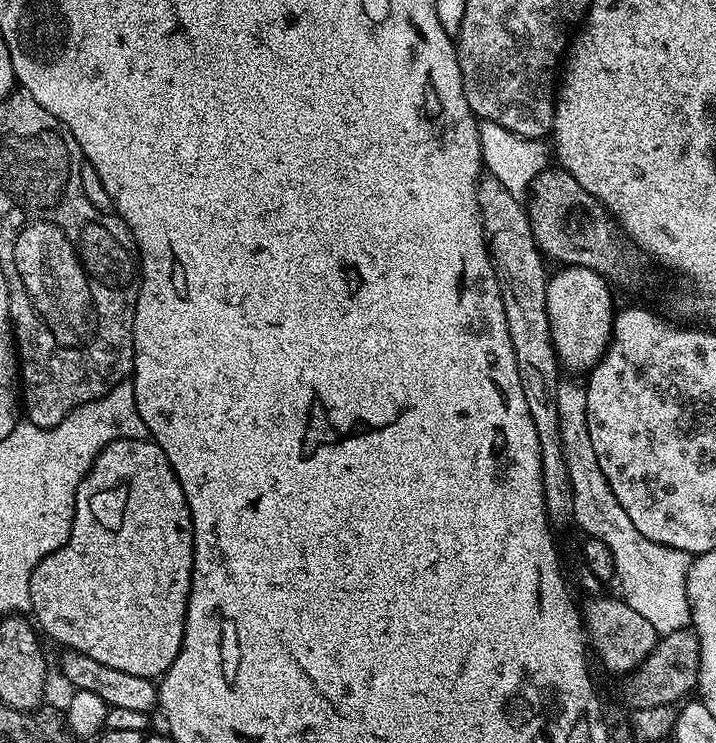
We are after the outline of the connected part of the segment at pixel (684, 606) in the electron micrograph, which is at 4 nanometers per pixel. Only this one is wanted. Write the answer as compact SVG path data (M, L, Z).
M561 379L557 386L557 400L562 450L566 470L569 471L570 486L573 488L575 527L580 527L585 537L593 536L610 546L610 554L616 567L615 579L620 580L619 595L627 604L634 606L634 610L638 610L638 614L642 614L642 618L646 618L650 626L654 626L657 634L689 627L690 606L686 598L686 578L693 557L682 550L662 546L640 534L634 522L630 522L626 510L622 510L618 498L614 498L614 490L610 490L610 482L606 480L606 474L602 474L598 458L594 458L594 446L590 442L590 430L586 426L584 384Z

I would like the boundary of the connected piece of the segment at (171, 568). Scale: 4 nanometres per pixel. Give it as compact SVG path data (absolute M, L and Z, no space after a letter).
M151 439L115 440L98 454L91 470L84 475L76 495L76 513L70 530L70 538L57 552L52 552L32 571L30 578L30 609L39 631L45 637L53 636L65 649L80 652L102 662L102 666L114 666L125 674L138 674L151 680L167 672L168 667L178 658L184 637L184 616L188 612L188 596L192 592L192 511L188 508L186 494L166 458L166 454Z

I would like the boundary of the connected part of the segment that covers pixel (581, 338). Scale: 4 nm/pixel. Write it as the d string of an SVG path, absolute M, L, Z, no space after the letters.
M564 266L553 271L548 278L546 290L546 314L549 318L549 330L552 345L559 363L566 369L591 369L604 354L612 338L613 289L603 276L590 268Z

